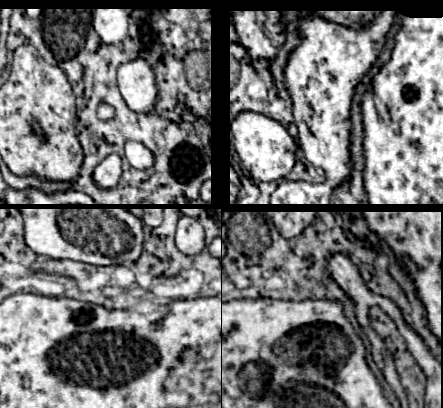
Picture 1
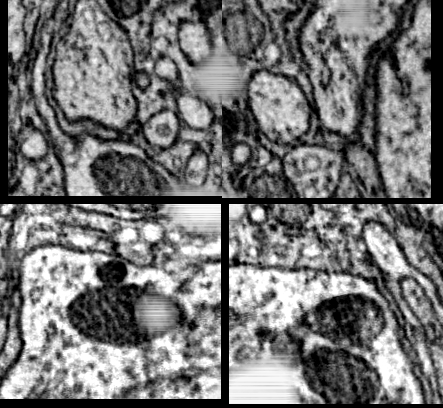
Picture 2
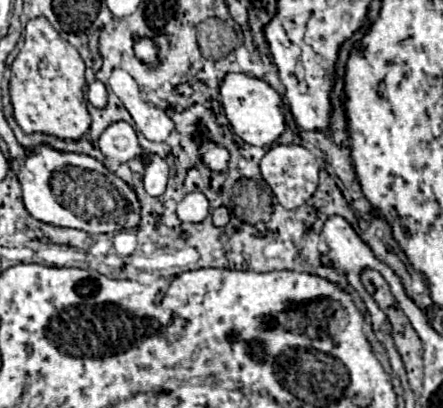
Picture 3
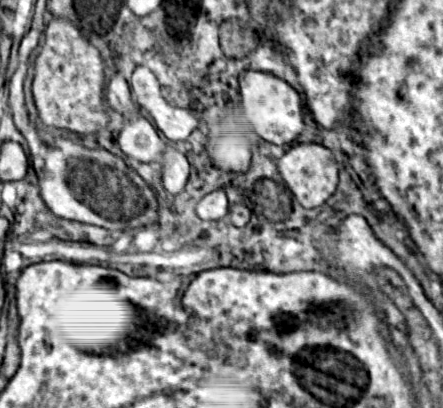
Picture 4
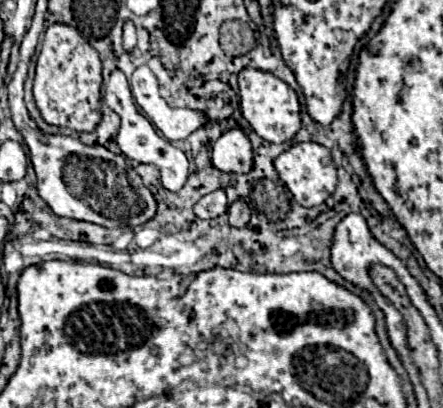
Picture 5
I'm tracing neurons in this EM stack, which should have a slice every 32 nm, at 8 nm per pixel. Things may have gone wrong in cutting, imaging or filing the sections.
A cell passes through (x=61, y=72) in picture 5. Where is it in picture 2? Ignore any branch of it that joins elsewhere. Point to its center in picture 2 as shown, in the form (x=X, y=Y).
(x=94, y=65)

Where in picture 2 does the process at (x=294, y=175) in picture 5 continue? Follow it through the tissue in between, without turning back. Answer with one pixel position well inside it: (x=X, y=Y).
(x=315, y=172)

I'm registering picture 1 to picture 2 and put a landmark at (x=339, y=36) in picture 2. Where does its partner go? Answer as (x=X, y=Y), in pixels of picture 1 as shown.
(x=317, y=69)

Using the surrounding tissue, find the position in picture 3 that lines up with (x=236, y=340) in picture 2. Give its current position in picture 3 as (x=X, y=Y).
(x=206, y=345)

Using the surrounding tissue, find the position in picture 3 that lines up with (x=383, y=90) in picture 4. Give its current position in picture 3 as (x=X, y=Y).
(x=361, y=89)

